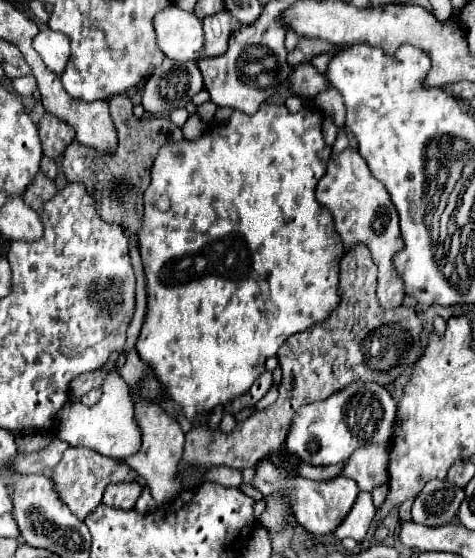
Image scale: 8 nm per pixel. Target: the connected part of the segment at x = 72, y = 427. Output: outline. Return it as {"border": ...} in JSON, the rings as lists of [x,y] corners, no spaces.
{"border":[[[111,367],[107,371],[107,377],[103,381],[103,397],[93,407],[83,405],[81,401],[71,401],[61,413],[55,427],[55,435],[63,441],[67,441],[73,447],[89,447],[101,455],[125,459],[127,455],[133,455],[141,447],[141,429],[135,421],[135,401],[129,391],[127,381],[119,375],[117,367]]]}

